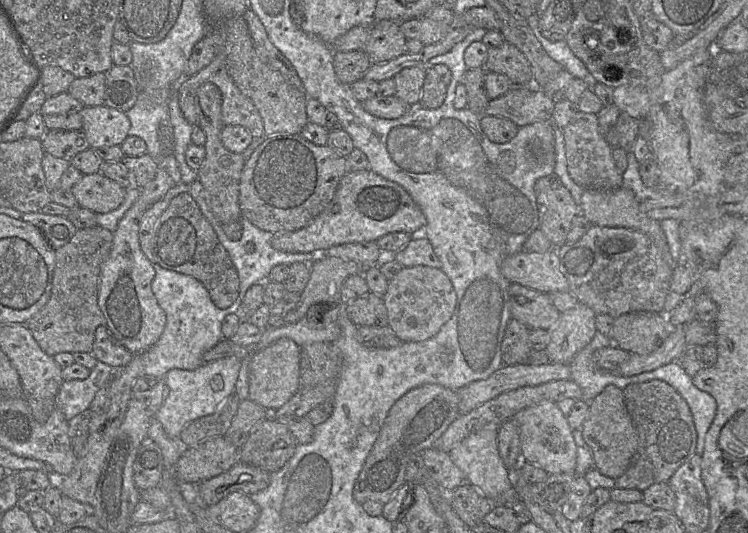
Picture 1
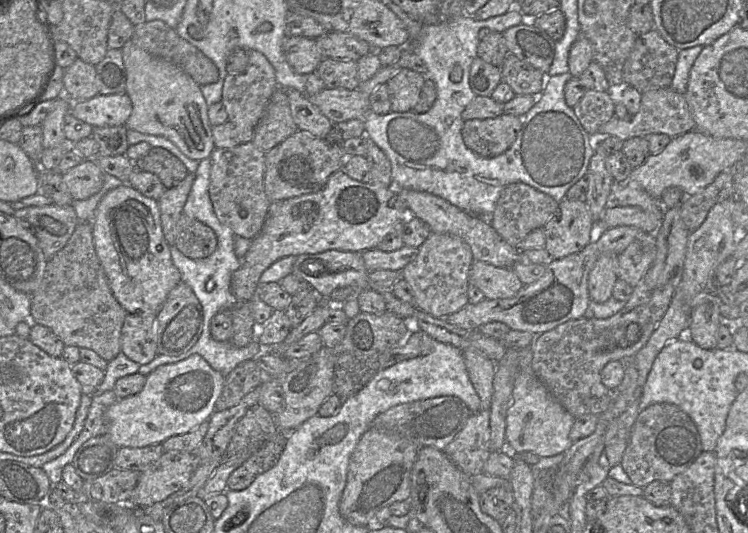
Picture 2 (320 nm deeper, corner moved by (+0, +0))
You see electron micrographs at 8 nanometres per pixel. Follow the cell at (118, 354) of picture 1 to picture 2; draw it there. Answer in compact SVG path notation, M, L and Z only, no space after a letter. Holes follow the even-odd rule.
M156 313L127 314L121 329L121 352L140 366L156 356L153 323Z

